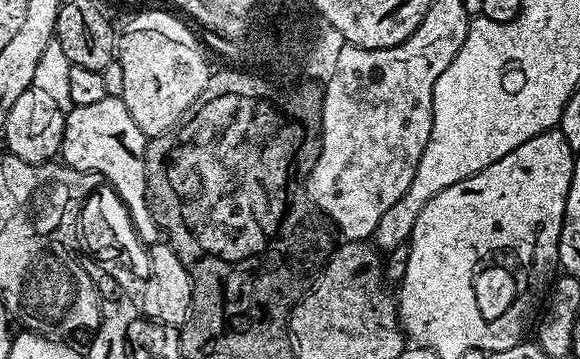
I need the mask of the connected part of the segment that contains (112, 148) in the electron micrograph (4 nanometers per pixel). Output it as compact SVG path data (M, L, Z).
M106 97L98 104L72 106L64 120L64 139L60 145L62 161L75 170L86 170L98 174L107 185L116 191L128 210L137 236L145 244L159 243L162 231L156 225L148 207L146 196L146 168L144 167L144 133L130 120L123 98Z

